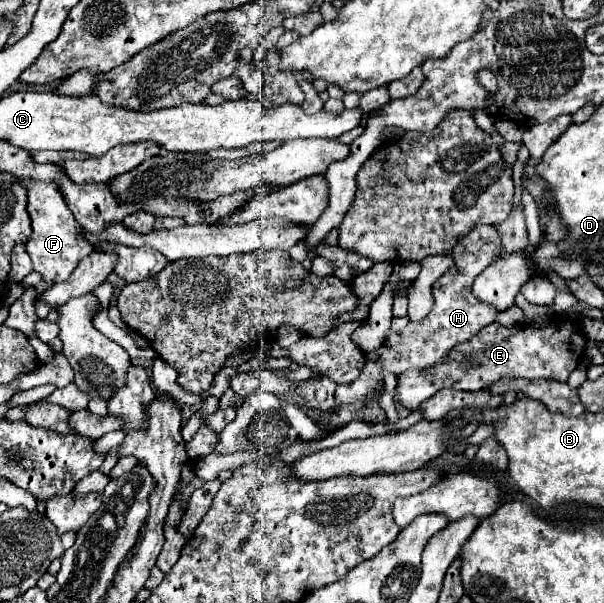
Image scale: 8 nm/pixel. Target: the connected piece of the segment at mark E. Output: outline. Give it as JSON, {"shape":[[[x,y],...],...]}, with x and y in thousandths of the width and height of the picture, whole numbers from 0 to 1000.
{"shape":[[[925,524],[902,544],[886,544],[873,537],[836,544],[826,537],[810,537],[776,567],[753,574],[743,584],[743,594],[737,594],[733,604],[717,607],[717,614],[671,617],[654,643],[654,663],[674,680],[690,680],[690,673],[700,663],[714,660],[720,650],[733,643],[783,650],[783,647],[800,647],[833,627],[869,627],[869,630],[909,627],[935,633],[962,600],[969,570],[972,557],[959,544],[959,537]]]}

